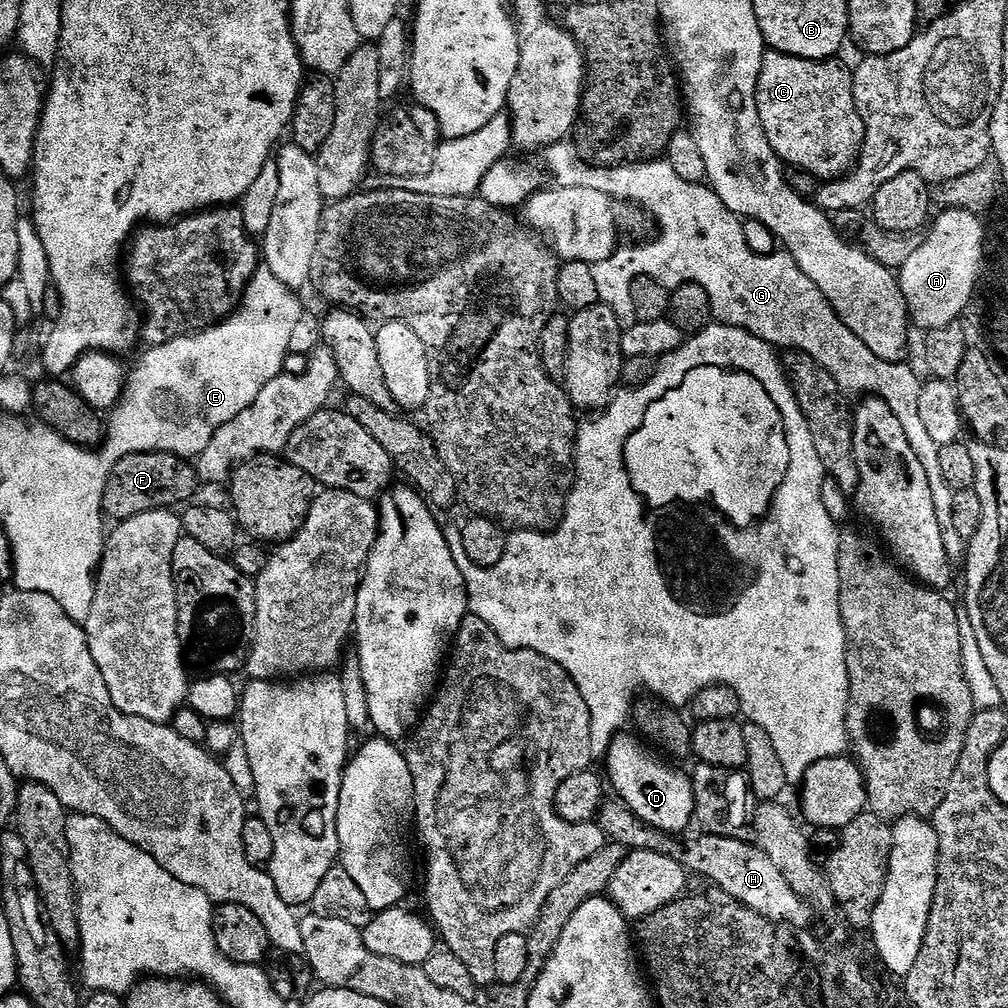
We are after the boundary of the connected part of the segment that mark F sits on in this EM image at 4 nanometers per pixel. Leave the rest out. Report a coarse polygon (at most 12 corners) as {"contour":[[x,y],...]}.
{"contour":[[130,454],[110,470],[103,513],[119,522],[187,505],[195,463]]}

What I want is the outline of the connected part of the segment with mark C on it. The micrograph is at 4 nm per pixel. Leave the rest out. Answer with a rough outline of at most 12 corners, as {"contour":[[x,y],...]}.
{"contour":[[768,50],[758,118],[785,165],[824,182],[864,145],[852,72]]}

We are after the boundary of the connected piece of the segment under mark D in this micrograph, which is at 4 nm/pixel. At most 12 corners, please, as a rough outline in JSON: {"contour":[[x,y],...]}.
{"contour":[[639,735],[610,742],[607,779],[642,822],[684,834],[691,779]]}

